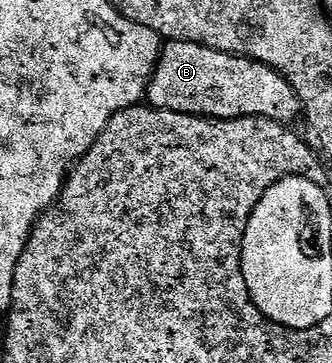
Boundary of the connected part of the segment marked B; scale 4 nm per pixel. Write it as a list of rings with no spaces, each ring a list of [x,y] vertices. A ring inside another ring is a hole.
[[[167,41],[147,83],[145,101],[150,108],[177,111],[194,117],[228,121],[238,117],[264,117],[288,123],[300,120],[303,104],[293,87],[265,63],[238,57],[192,41]]]

